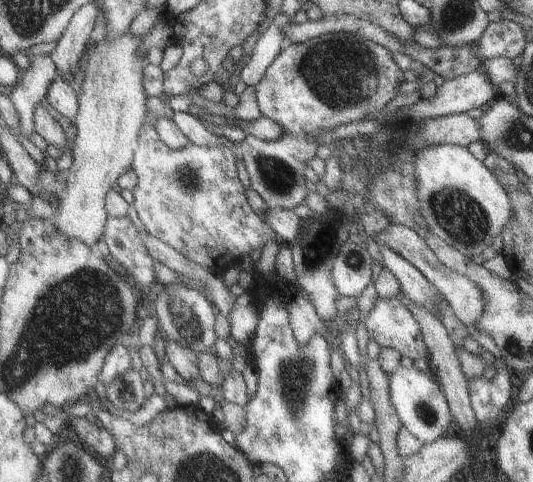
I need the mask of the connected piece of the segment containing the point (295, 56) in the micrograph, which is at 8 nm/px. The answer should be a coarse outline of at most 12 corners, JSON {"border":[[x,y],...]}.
{"border":[[353,33],[292,43],[254,86],[283,133],[237,143],[266,207],[305,197],[315,135],[377,113],[405,72]]}

